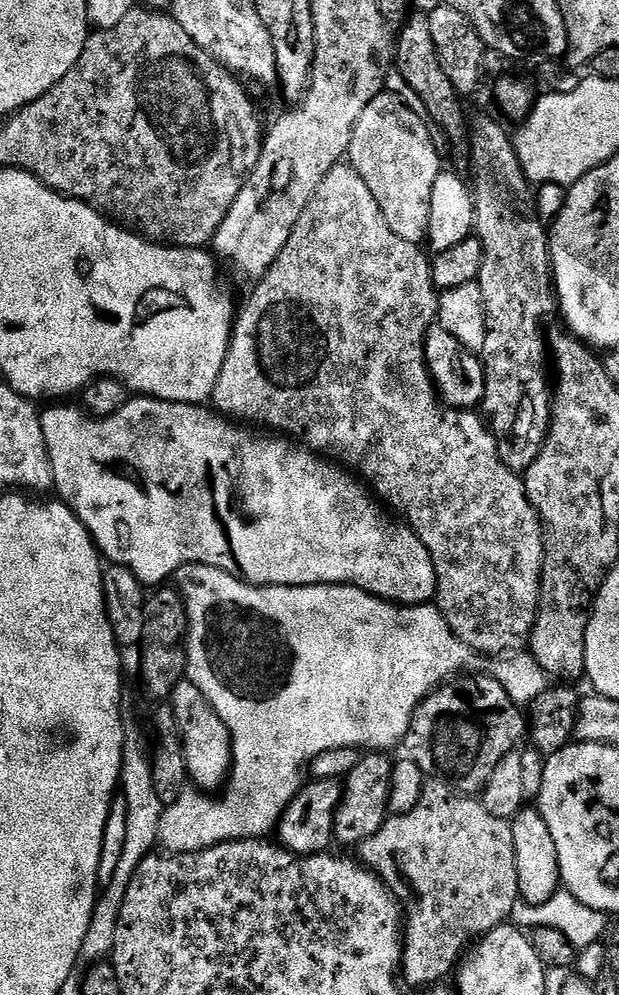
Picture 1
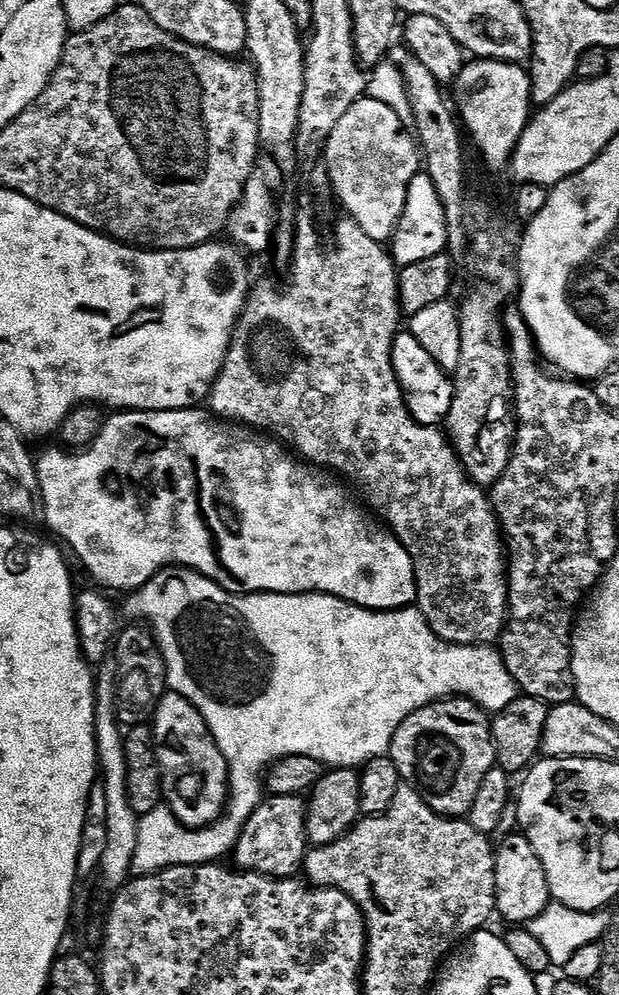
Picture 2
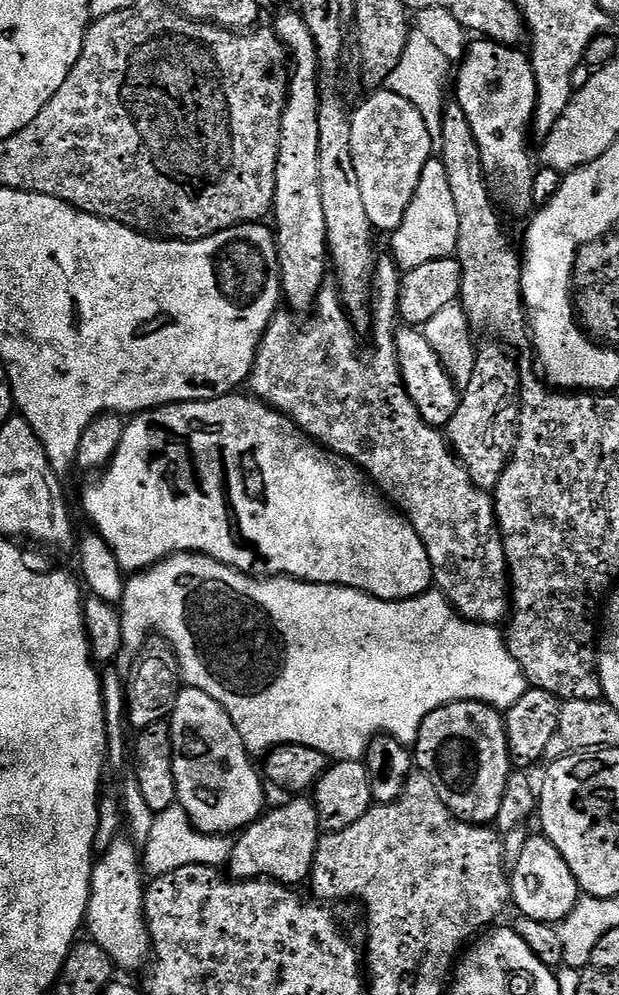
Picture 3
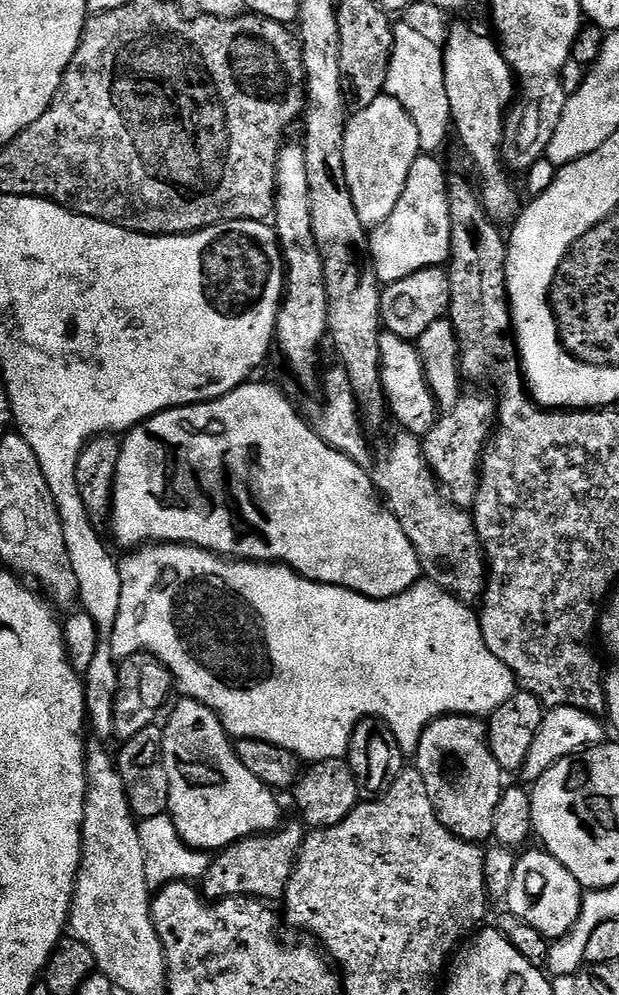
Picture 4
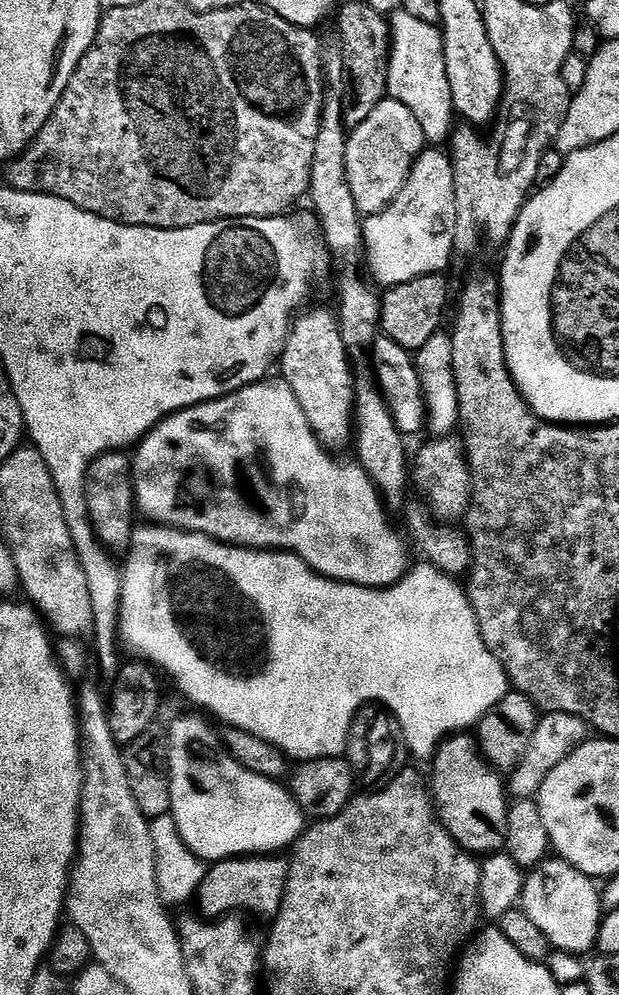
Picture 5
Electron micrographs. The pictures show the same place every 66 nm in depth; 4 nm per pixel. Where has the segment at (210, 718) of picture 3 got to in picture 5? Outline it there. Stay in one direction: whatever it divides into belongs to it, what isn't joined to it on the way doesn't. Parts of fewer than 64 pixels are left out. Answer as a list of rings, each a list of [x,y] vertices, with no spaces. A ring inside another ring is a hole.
[[[184,716],[168,726],[168,769],[171,782],[171,817],[179,836],[190,851],[205,863],[213,864],[235,856],[269,855],[297,843],[307,819],[291,791],[279,781],[262,778],[246,770],[228,755],[223,739],[200,716]]]

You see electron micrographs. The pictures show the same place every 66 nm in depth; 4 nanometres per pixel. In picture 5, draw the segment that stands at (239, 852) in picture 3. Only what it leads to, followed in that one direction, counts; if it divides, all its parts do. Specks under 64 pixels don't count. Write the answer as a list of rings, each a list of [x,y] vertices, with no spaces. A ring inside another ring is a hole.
[[[280,854],[246,855],[213,863],[205,871],[200,891],[194,897],[195,903],[200,903],[199,915],[218,920],[221,916],[231,916],[243,910],[245,913],[253,912],[256,916],[274,918],[280,913],[288,885],[290,864],[283,858]]]

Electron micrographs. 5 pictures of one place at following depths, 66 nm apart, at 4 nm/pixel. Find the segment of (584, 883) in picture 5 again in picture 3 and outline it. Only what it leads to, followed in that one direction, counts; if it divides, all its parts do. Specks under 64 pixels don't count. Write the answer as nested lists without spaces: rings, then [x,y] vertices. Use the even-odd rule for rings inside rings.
[[[529,835],[518,870],[510,876],[510,900],[514,908],[516,904],[517,910],[528,920],[556,926],[571,915],[581,897],[580,883],[548,837]]]

